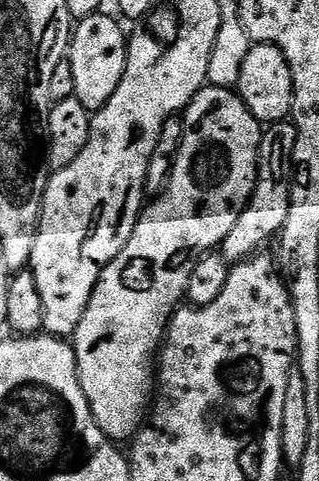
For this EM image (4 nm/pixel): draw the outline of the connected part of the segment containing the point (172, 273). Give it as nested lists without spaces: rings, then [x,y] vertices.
[[[213,86],[201,88],[184,112],[187,117],[198,116],[198,124],[190,124],[184,132],[165,188],[150,200],[151,204],[149,201],[143,207],[132,230],[132,238],[117,258],[103,268],[88,302],[88,310],[84,310],[84,318],[80,318],[80,326],[72,337],[80,386],[100,430],[115,442],[129,441],[143,427],[152,404],[156,353],[166,339],[171,318],[187,299],[194,267],[202,257],[221,246],[224,238],[228,238],[232,226],[236,226],[236,218],[240,218],[247,202],[254,197],[258,181],[263,129],[237,91]]]

